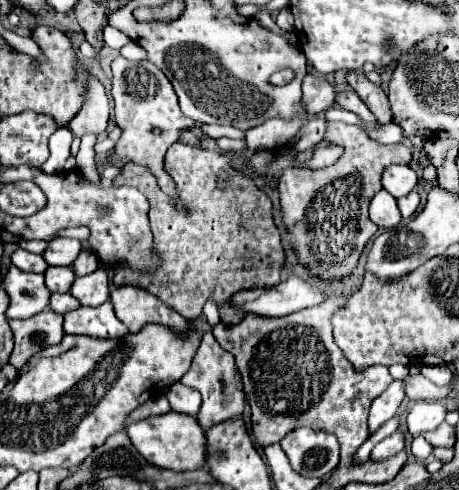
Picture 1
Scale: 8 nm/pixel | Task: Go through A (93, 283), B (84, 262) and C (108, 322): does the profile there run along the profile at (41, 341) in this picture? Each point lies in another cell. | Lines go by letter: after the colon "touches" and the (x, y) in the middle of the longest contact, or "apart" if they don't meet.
A: apart
B: apart
C: touches (62, 325)

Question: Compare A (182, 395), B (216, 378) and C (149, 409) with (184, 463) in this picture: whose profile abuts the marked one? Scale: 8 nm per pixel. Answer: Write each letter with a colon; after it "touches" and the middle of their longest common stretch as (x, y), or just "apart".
A: touches (182, 412)
B: touches (198, 423)
C: touches (150, 416)

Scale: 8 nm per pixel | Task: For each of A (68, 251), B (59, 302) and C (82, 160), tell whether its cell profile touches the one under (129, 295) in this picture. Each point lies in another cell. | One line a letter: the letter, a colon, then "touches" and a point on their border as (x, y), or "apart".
A: apart
B: apart
C: apart

